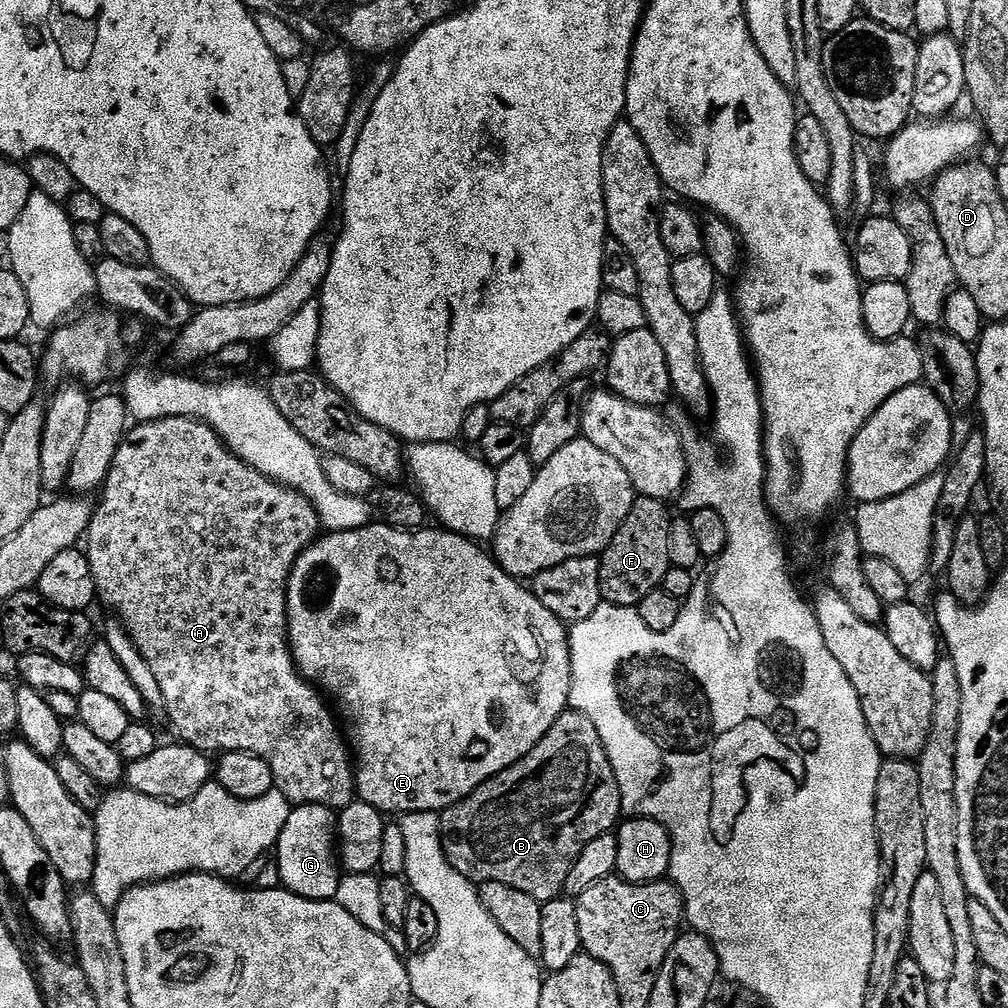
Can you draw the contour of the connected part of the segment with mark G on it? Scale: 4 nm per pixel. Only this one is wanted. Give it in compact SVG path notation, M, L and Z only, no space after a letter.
M301 804L293 807L286 826L282 826L274 857L280 871L279 883L289 892L311 900L335 900L342 869L338 863L336 839L337 813L321 804Z

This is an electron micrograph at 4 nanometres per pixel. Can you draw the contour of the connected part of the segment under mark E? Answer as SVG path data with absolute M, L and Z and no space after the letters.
M373 522L358 530L328 532L313 540L312 545L301 552L288 579L288 642L292 661L309 684L327 693L330 700L332 695L331 703L342 721L347 743L354 746L356 795L385 814L439 814L454 806L482 786L482 782L521 760L570 708L572 667L569 629L565 621L550 614L550 610L538 602L531 587L524 585L523 588L517 577L503 572L495 559L480 549L483 547L477 541L447 530L428 531L403 532L383 522Z

